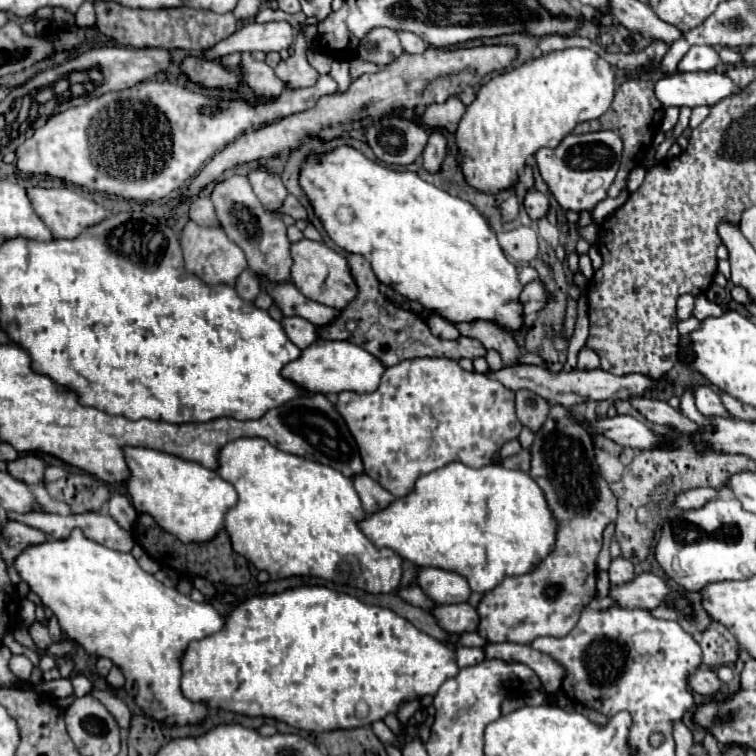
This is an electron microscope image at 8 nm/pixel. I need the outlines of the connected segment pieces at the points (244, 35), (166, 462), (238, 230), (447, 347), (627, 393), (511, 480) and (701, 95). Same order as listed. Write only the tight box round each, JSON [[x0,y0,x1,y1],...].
[[202,21,294,59],[124,445,238,543],[210,175,290,281],[316,255,486,367],[488,365,664,409],[358,463,554,593],[654,71,740,107]]

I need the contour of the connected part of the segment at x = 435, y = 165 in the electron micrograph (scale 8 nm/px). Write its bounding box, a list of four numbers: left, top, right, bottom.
[422,129,446,173]

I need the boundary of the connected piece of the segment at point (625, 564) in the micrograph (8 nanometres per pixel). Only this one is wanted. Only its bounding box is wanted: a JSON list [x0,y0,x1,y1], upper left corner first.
[608,557,634,585]

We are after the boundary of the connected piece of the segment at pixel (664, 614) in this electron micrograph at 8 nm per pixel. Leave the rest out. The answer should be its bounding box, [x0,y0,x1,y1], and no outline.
[650,589,710,635]

